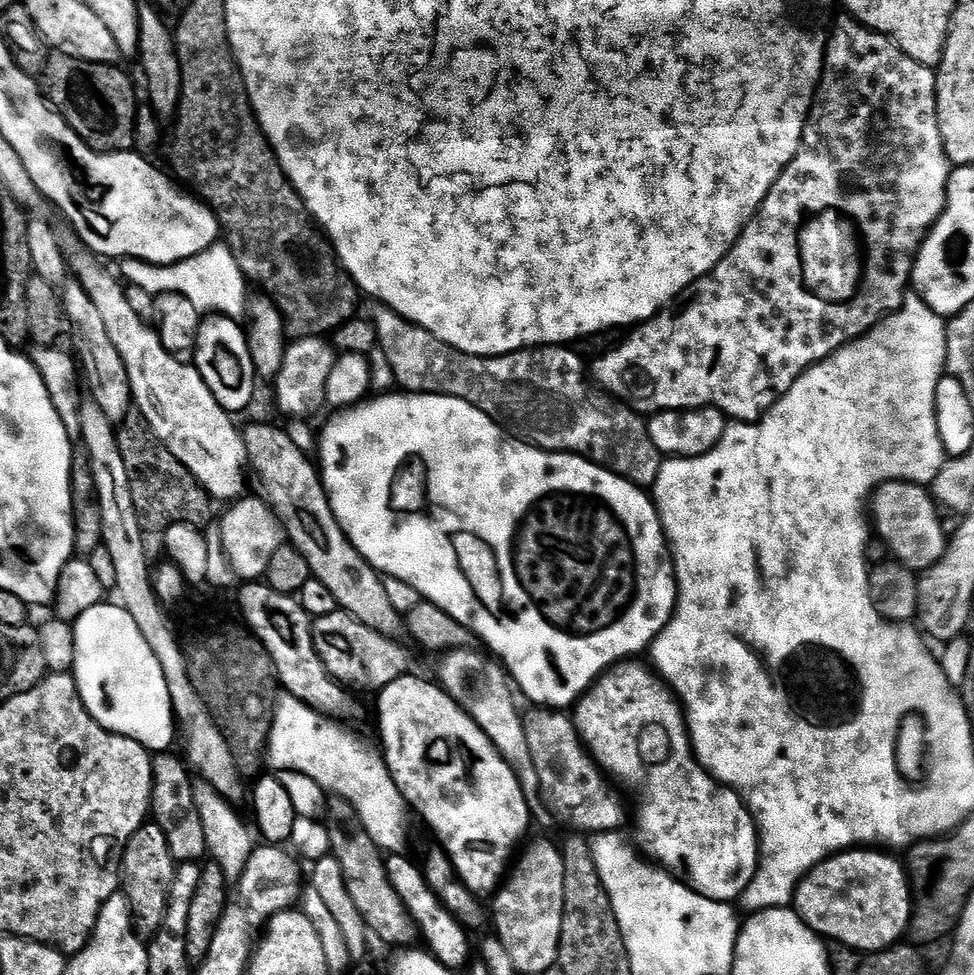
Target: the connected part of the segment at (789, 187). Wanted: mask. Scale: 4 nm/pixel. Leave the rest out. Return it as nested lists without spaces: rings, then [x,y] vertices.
[[[844,18],[837,28],[835,25],[831,29],[828,48],[824,51],[824,70],[820,84],[816,87],[812,109],[808,111],[808,121],[804,123],[804,133],[800,135],[800,147],[792,155],[792,161],[781,170],[780,176],[772,183],[772,189],[747,217],[732,247],[717,262],[713,272],[694,281],[656,315],[635,325],[627,333],[629,336],[617,348],[602,353],[592,364],[591,379],[607,395],[644,414],[653,410],[683,410],[711,406],[719,408],[725,417],[733,421],[755,421],[773,403],[777,394],[788,391],[788,387],[804,369],[811,368],[817,360],[831,356],[849,340],[863,336],[868,329],[876,327],[881,318],[900,307],[910,284],[912,261],[920,249],[920,243],[944,211],[944,196],[948,192],[949,175],[950,165],[944,153],[942,134],[938,130],[936,117],[935,71],[927,64],[914,62],[914,58],[907,56],[889,37],[864,27],[854,19]]]

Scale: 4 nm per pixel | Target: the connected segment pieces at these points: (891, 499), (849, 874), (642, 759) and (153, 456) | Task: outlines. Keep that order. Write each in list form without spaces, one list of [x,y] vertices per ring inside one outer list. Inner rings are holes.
[[[888,480],[870,497],[872,516],[870,524],[878,535],[879,543],[890,553],[893,561],[909,570],[923,570],[937,564],[944,556],[946,532],[940,525],[938,505],[927,487],[910,484],[906,480]]]
[[[857,846],[815,864],[795,886],[794,910],[817,936],[828,942],[837,940],[840,946],[853,952],[881,952],[884,948],[893,947],[914,918],[914,893],[905,865],[901,861],[900,865],[892,856],[895,855],[884,850],[865,850]]]
[[[617,662],[607,669],[603,674],[596,677],[592,686],[576,701],[574,705],[574,725],[576,735],[580,737],[580,743],[584,745],[589,756],[596,761],[597,765],[609,777],[617,776],[620,780],[625,780],[628,784],[644,784],[644,801],[640,804],[640,813],[636,816],[636,832],[640,835],[640,844],[638,848],[649,861],[655,862],[659,867],[675,874],[683,880],[688,887],[693,888],[698,894],[702,894],[711,900],[721,902],[732,902],[743,892],[745,885],[751,879],[758,862],[758,833],[756,831],[756,822],[752,818],[748,807],[740,796],[730,788],[724,787],[719,780],[714,779],[711,774],[705,770],[701,764],[696,761],[692,754],[692,745],[688,743],[688,730],[684,723],[684,713],[682,705],[676,699],[671,688],[656,675],[651,667],[643,668],[636,662]]]
[[[129,414],[119,421],[115,429],[117,448],[121,451],[125,462],[126,474],[129,475],[130,498],[132,509],[136,511],[141,525],[145,529],[158,528],[165,530],[171,524],[202,525],[208,516],[210,497],[190,470],[166,450],[166,446],[150,430],[144,417],[139,414]]]

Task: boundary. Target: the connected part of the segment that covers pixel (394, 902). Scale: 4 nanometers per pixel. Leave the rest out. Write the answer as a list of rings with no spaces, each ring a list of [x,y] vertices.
[[[332,798],[326,804],[326,827],[329,834],[329,846],[331,855],[336,857],[338,866],[344,875],[346,890],[350,898],[354,898],[354,906],[358,906],[360,917],[365,925],[380,940],[388,944],[400,944],[396,946],[412,946],[418,940],[418,929],[412,916],[406,910],[404,903],[390,886],[388,875],[384,870],[385,857],[382,850],[366,834],[356,819],[356,811],[350,802],[339,798]]]

